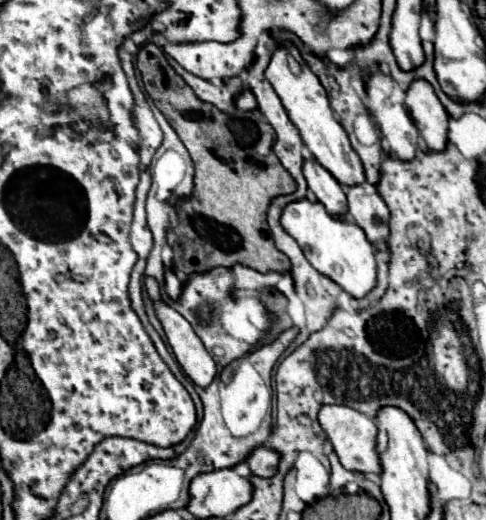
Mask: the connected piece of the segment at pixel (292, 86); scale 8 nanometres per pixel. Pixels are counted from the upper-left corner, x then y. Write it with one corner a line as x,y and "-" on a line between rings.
286,44
274,52
270,66
266,68
266,78
274,86
284,108
288,110
290,120
300,130
304,144
314,154
318,164
322,164
342,186
358,186
358,184
366,182
360,156
350,146
350,140
348,140
348,134
344,132
344,128
332,118
326,90
322,88
320,80
312,72
300,72
302,66
304,64
302,64
300,52
292,44

